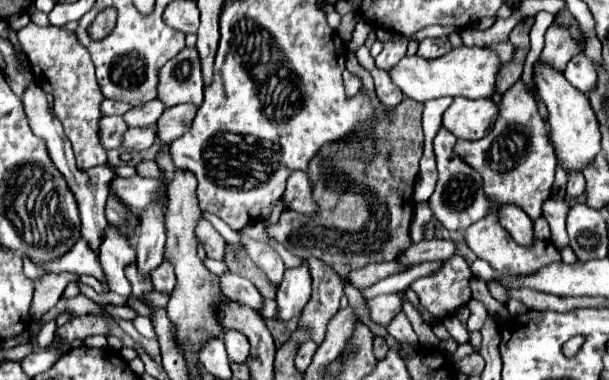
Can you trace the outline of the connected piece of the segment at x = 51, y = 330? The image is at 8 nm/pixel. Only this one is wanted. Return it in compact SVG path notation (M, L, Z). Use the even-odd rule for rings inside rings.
M51 320L48 323L46 323L38 333L37 346L39 346L41 350L47 348L54 339L55 332L56 332L56 322L54 320Z

